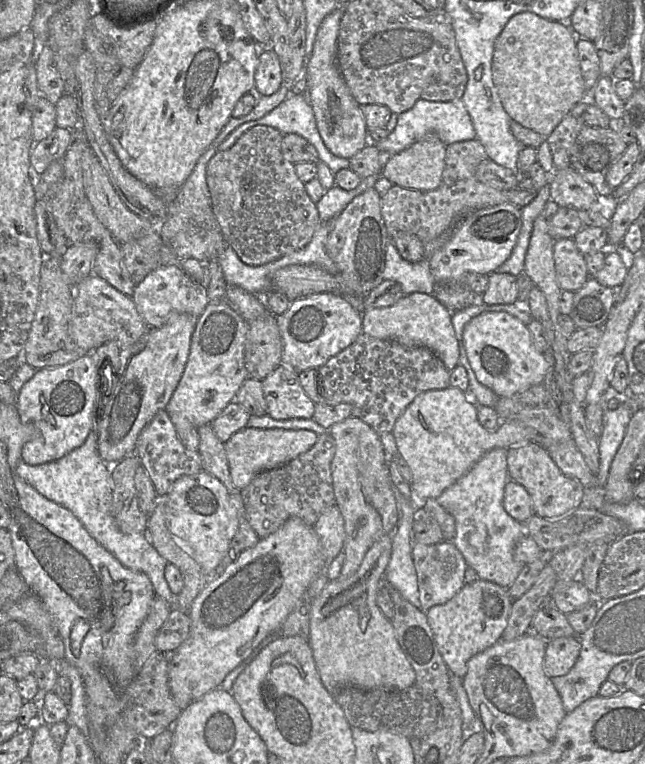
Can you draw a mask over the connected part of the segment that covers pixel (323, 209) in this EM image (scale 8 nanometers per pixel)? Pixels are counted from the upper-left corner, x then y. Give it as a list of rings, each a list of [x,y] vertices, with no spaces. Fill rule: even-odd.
[[[381,173],[362,178],[359,185],[352,190],[344,190],[338,185],[333,185],[326,190],[321,199],[316,203],[321,221],[334,219],[349,202],[368,188],[373,188]]]

